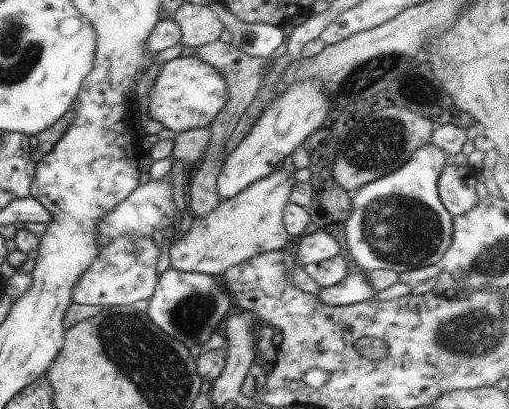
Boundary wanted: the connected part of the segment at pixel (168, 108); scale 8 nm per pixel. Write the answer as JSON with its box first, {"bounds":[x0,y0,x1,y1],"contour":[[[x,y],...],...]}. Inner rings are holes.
{"bounds":[149,56,227,132],"contour":[[[195,56],[174,58],[159,71],[150,100],[149,112],[153,120],[173,132],[185,132],[210,126],[227,104],[227,83],[219,70]]]}

